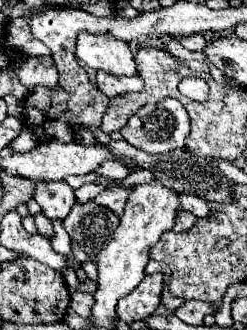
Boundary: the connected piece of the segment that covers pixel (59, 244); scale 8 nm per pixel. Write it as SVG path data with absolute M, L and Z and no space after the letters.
M53 219L53 221L51 221L51 227L53 227L53 231L55 231L55 237L51 239L53 249L55 249L57 253L69 257L73 269L81 267L81 263L79 263L79 261L73 257L73 253L71 253L71 237L67 235L67 231L63 231L63 221L55 221L55 219Z

